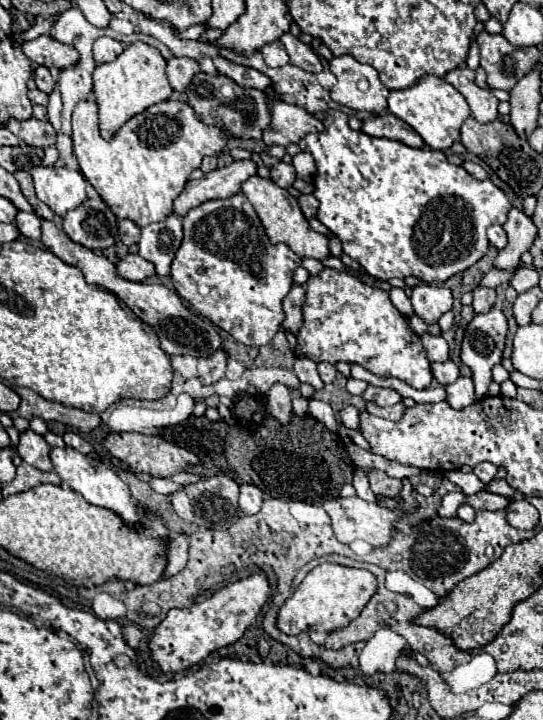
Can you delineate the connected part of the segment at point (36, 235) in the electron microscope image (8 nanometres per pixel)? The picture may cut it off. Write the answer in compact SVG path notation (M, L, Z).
M20 211L16 215L18 231L28 239L40 239L40 217L34 211Z

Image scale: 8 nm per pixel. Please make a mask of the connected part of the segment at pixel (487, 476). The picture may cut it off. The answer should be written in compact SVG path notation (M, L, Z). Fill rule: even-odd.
M478 463L474 467L474 475L482 481L482 483L490 483L498 473L498 467L492 465L492 463Z

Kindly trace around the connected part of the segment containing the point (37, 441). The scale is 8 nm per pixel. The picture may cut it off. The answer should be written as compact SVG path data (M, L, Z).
M26 429L20 433L20 443L18 443L18 455L38 467L40 471L50 471L52 469L52 463L50 463L50 445L46 443L46 439L38 433L34 433L32 429Z

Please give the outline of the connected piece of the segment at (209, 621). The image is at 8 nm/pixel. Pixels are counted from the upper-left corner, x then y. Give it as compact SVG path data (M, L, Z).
M256 571L236 583L218 589L208 599L194 603L190 609L170 609L166 619L154 629L154 637L150 641L150 653L154 663L162 671L182 671L200 663L214 649L238 641L244 631L256 623L260 609L268 601L268 595L268 575L266 571Z

